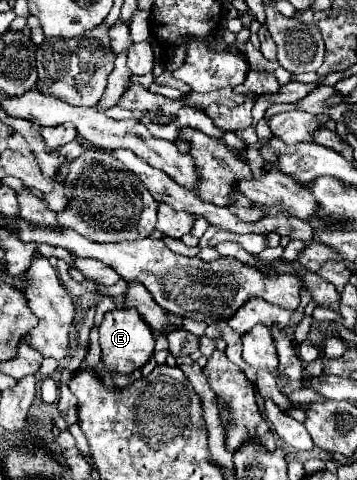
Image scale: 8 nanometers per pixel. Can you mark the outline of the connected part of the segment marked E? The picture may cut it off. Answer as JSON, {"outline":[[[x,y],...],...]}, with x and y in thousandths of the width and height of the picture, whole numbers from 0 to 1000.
{"outline":[[[325,642],[303,650],[275,683],[275,713],[286,729],[286,754],[303,775],[325,779],[370,779],[398,767],[431,733],[431,696],[426,683],[398,667],[398,658],[375,642]]]}

